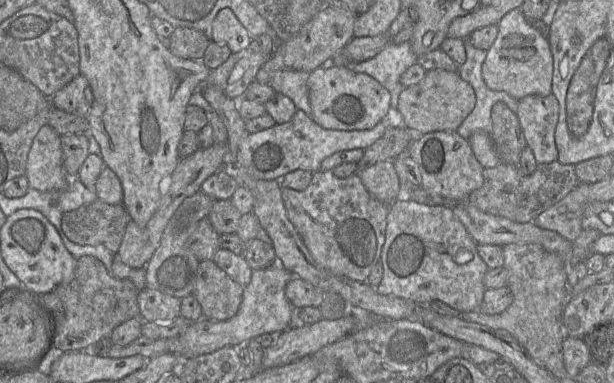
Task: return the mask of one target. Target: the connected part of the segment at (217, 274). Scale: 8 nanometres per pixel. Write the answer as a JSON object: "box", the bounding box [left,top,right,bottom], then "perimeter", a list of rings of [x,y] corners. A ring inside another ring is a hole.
{"box":[192,260,244,321],"perimeter":[[[211,260],[202,261],[197,270],[192,295],[202,307],[203,318],[224,321],[239,310],[244,288]]]}

